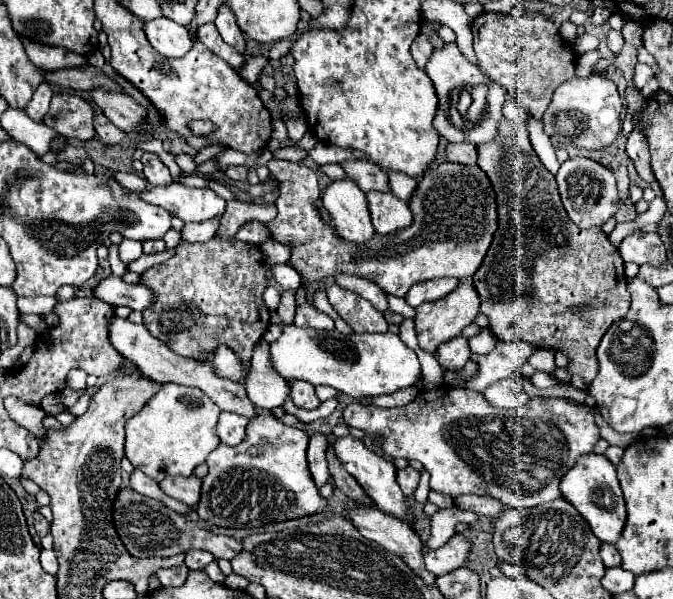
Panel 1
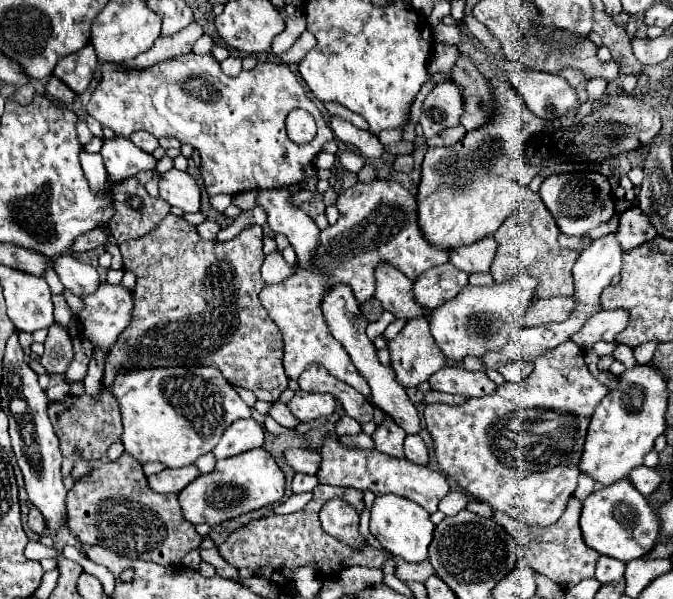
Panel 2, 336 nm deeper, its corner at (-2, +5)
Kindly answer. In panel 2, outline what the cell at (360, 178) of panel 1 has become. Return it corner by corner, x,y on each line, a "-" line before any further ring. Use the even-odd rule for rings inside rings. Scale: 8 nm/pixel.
397,155
391,167
393,167
393,171
409,173
409,171
413,169
413,157
411,157
411,155

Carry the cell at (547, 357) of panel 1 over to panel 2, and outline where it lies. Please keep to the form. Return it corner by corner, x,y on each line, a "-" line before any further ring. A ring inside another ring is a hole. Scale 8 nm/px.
567,341
539,357
533,373
521,383
505,383
497,387
493,395
467,399
459,407
425,407
425,427
431,433
439,469
455,479
465,493
487,503
493,511
503,511
527,525
551,525
561,517
567,499
577,487
579,457
593,415
591,409
595,409
607,393
609,389
591,377
583,349

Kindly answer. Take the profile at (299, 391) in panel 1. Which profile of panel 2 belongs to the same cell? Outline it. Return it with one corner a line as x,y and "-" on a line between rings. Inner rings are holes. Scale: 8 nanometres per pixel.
297,391
295,397
289,401
289,409
301,419
301,421
311,421
317,417
329,417
335,409
335,397
323,393
307,393
307,391

